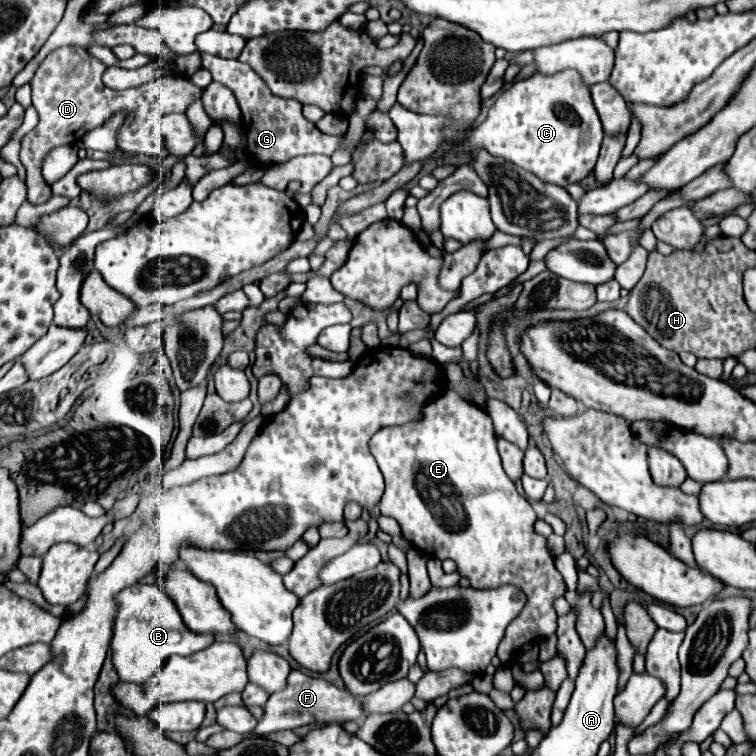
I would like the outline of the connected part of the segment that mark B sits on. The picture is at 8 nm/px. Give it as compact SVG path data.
M133 584L121 590L121 594L117 594L117 600L121 608L115 620L111 650L115 670L119 674L119 680L123 682L143 684L157 674L157 670L169 656L191 656L215 642L213 636L197 636L189 632L179 616L177 606L157 584Z

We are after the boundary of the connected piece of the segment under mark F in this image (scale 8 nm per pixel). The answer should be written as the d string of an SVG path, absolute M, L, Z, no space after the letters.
M293 670L287 678L287 686L281 692L271 694L267 704L263 706L263 716L257 722L253 734L271 734L281 730L295 730L305 724L317 724L317 722L345 722L345 720L359 720L363 716L361 712L361 700L353 694L329 684L323 678L309 678L299 670Z

